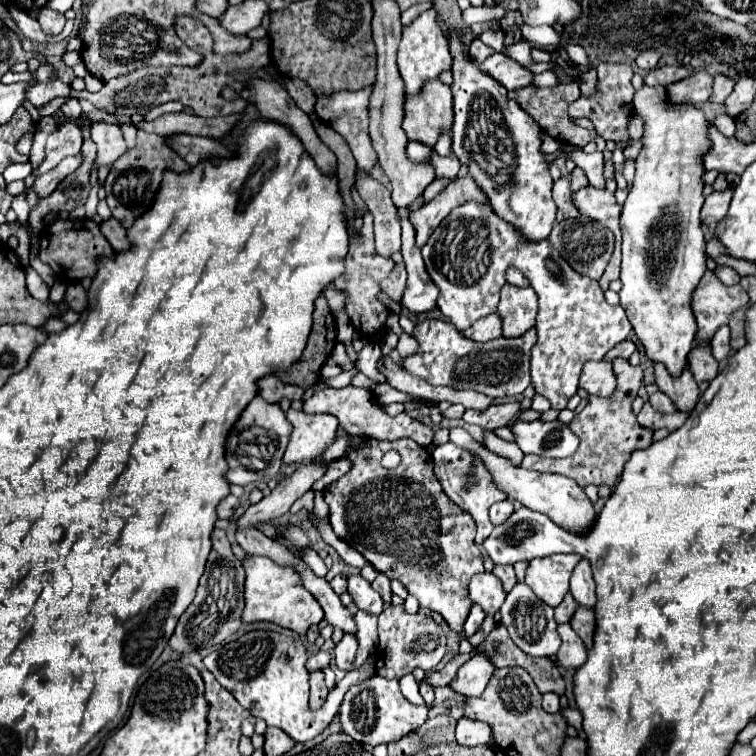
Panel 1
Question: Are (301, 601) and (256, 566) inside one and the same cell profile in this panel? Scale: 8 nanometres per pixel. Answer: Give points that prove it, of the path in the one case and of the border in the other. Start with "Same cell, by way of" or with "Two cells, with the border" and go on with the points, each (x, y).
Same cell, by way of (274, 602)

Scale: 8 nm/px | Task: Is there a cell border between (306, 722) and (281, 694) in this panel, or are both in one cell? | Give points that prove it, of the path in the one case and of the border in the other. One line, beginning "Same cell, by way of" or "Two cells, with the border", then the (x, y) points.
Same cell, by way of (293, 709)

